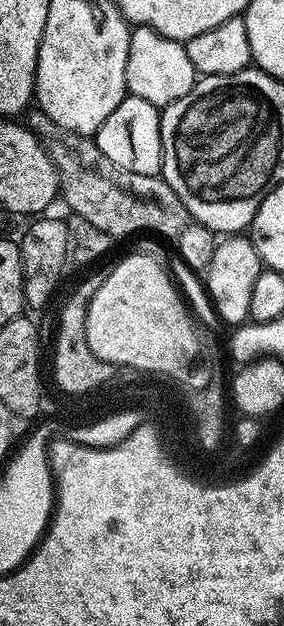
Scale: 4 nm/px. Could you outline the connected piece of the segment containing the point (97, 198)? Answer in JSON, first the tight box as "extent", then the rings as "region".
{"extent":[23,106,190,238],"region":[[[37,106],[29,107],[24,116],[28,119],[23,119],[23,126],[38,138],[57,168],[60,194],[70,206],[69,211],[88,220],[100,232],[119,238],[132,232],[150,230],[176,238],[190,220],[188,206],[167,183],[167,179],[157,175],[140,176],[119,169],[104,156],[97,141],[60,128]]]}

